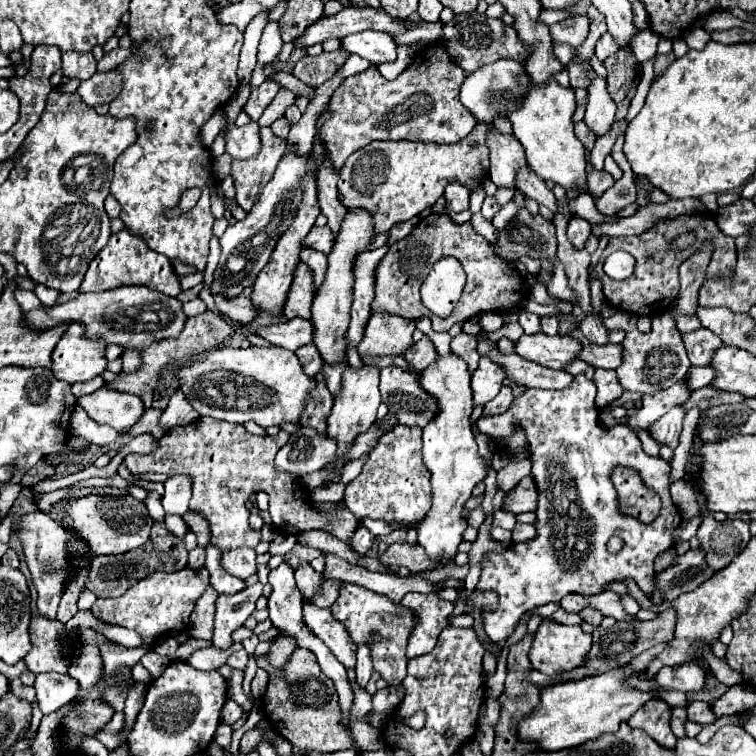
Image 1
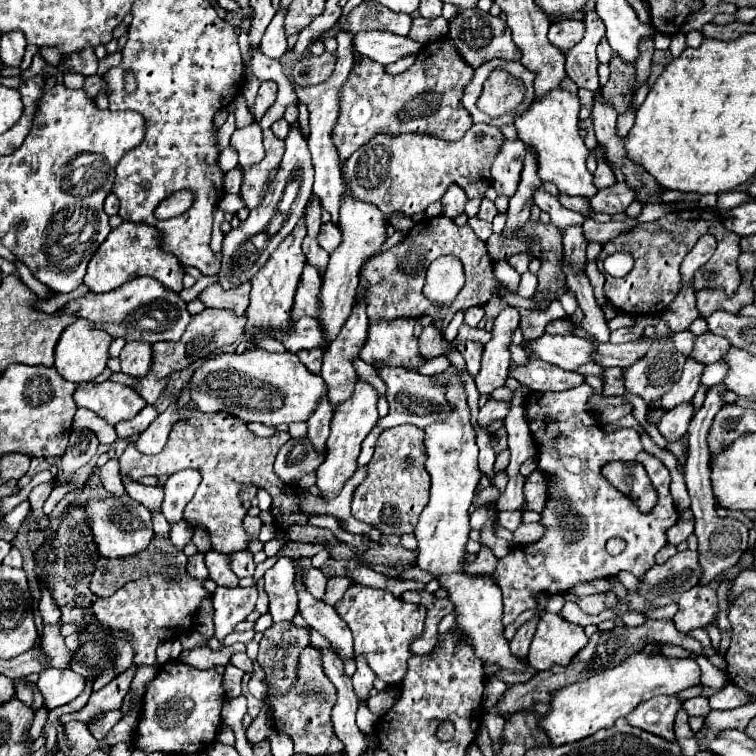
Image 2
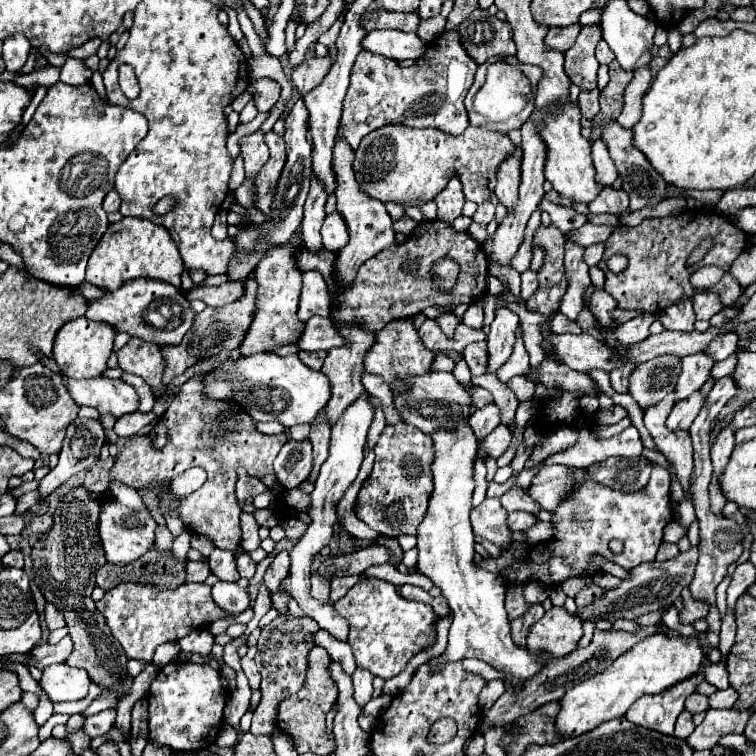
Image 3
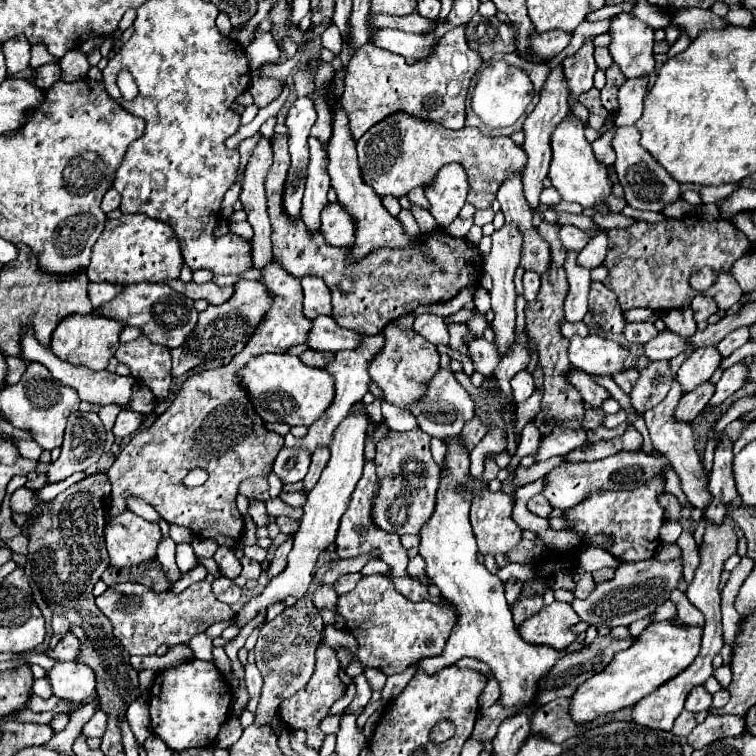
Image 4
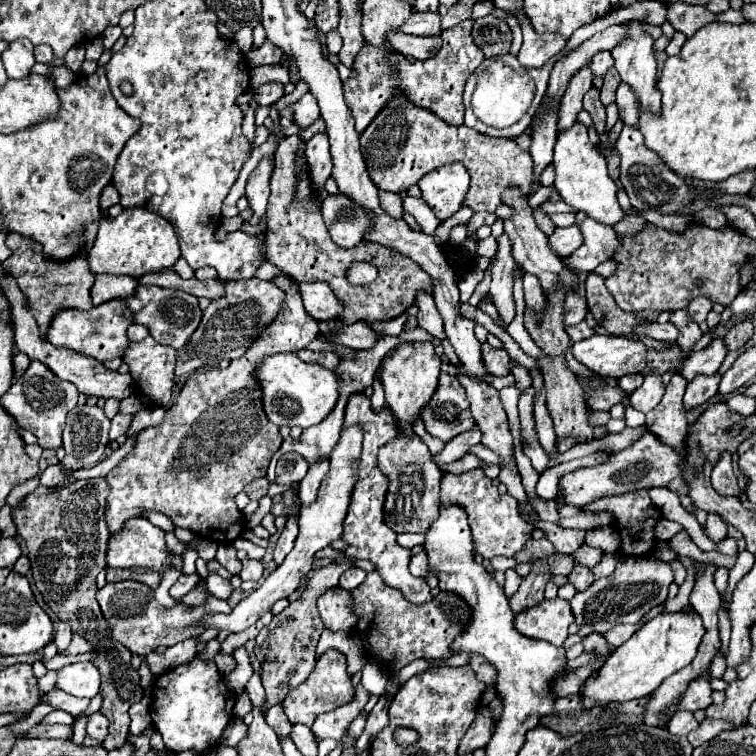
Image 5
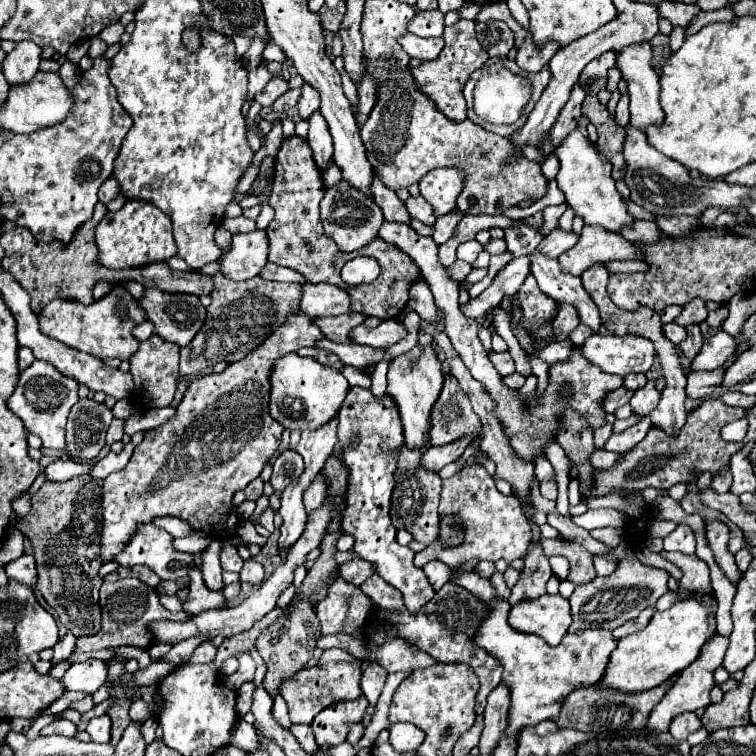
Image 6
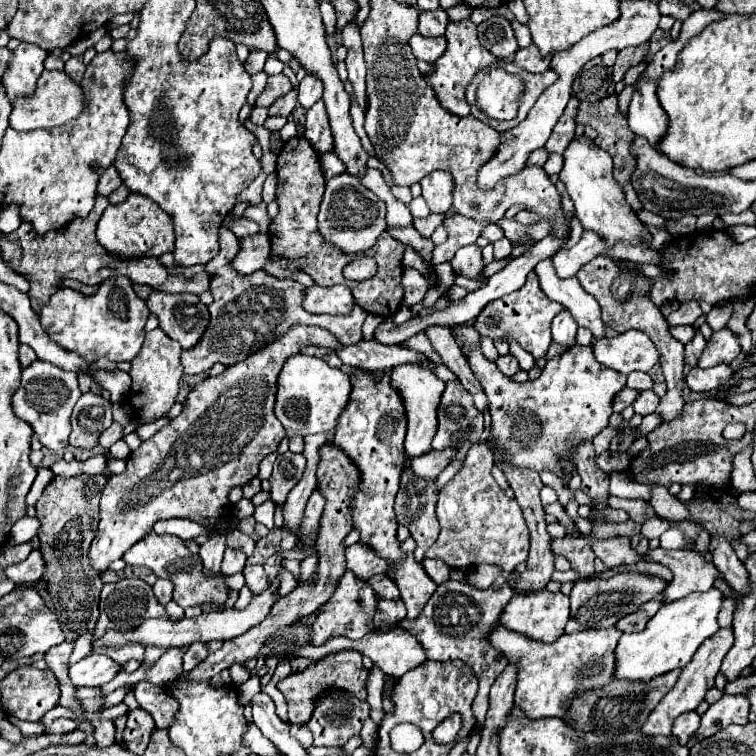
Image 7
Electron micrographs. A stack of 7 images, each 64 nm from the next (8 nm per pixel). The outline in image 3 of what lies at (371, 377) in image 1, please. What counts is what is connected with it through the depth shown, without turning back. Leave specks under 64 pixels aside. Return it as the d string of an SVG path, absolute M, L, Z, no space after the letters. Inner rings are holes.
M364 392L360 394L358 400L354 400L346 410L344 414L332 424L332 436L330 436L330 454L328 454L328 460L320 466L320 472L318 472L318 478L314 482L314 492L312 492L312 508L310 508L310 526L306 530L306 534L298 540L298 544L294 546L294 550L290 552L290 560L292 560L292 566L290 566L290 576L288 576L288 582L284 582L284 588L294 596L294 600L300 604L300 608L304 610L304 614L308 618L312 618L322 630L326 630L330 636L334 636L336 640L340 642L348 642L348 622L344 622L344 618L340 618L340 614L336 614L334 606L332 604L326 604L326 602L316 602L310 594L308 594L308 578L312 576L312 558L330 542L334 530L334 522L338 520L336 518L336 504L338 500L342 498L342 494L346 492L346 488L354 482L354 478L358 476L358 468L362 464L362 446L366 442L366 434L368 434L368 428L374 420L374 404L370 404L370 394Z

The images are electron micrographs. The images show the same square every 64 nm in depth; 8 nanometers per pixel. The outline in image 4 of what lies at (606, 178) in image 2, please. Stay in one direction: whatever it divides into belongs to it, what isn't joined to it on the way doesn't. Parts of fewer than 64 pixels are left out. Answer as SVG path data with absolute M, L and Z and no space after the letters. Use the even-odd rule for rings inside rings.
M610 130L610 132L606 132L604 136L600 136L596 142L592 142L592 150L594 150L596 160L600 160L600 162L606 166L610 180L612 180L612 182L616 182L616 172L612 170L612 164L614 164L614 154L612 154L610 140L612 140L612 130Z

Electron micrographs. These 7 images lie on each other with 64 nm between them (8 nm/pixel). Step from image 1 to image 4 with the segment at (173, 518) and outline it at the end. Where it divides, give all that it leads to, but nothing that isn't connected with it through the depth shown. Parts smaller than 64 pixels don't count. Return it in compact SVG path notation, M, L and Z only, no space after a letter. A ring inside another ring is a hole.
M180 542L176 546L176 558L180 560L180 570L182 572L186 572L186 570L190 570L192 566L198 564L196 554L194 554L194 550L192 550L192 546L188 542Z

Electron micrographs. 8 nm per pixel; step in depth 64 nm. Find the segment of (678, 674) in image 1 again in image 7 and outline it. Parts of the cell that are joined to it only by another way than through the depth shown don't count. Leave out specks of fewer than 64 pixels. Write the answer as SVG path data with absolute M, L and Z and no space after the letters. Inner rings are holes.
M712 588L704 594L688 594L686 598L680 598L672 604L662 606L656 616L648 622L648 626L638 634L622 634L614 654L616 654L616 680L628 680L628 682L650 682L670 670L686 666L698 646L716 634L720 630L716 616L720 612L724 598L722 594Z

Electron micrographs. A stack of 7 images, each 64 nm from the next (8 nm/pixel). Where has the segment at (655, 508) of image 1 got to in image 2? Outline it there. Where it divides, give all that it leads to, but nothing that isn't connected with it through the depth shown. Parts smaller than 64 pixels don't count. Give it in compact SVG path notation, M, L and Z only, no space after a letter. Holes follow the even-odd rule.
M610 462L604 466L604 478L622 494L636 500L641 512L647 513L656 505L658 497L646 470L634 462Z

